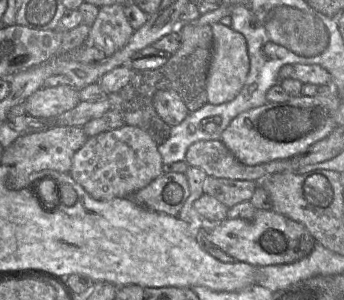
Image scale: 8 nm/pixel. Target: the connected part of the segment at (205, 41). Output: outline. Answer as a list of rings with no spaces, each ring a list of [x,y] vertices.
[[[182,23],[177,29],[180,47],[163,66],[157,69],[134,71],[131,80],[119,91],[106,95],[111,109],[117,111],[125,124],[145,131],[157,144],[166,142],[171,126],[165,123],[153,106],[153,96],[159,90],[174,90],[188,111],[195,112],[207,102],[207,78],[212,60],[213,32],[210,25]]]

